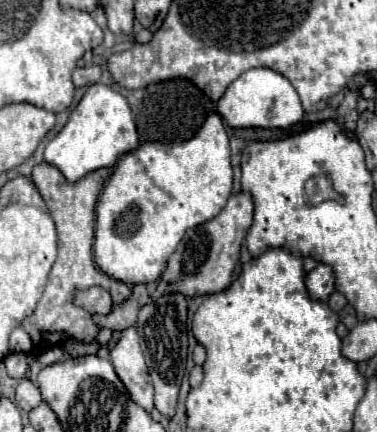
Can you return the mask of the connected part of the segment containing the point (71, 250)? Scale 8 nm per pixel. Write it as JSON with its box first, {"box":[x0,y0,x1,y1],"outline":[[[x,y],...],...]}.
{"box":[23,163,131,345],"outline":[[[41,163],[41,165],[33,167],[31,181],[37,187],[37,191],[41,193],[45,205],[49,207],[49,213],[55,221],[57,235],[59,235],[59,241],[57,241],[59,253],[57,253],[57,261],[49,273],[45,293],[43,293],[41,301],[37,303],[37,309],[31,313],[31,317],[27,317],[23,321],[23,329],[35,341],[49,339],[49,345],[57,345],[63,339],[75,339],[81,343],[89,343],[97,337],[99,327],[91,321],[91,315],[73,303],[77,291],[85,291],[89,287],[99,285],[111,293],[115,303],[125,301],[131,295],[131,287],[117,279],[111,279],[109,275],[99,271],[93,261],[93,255],[91,255],[93,253],[93,235],[95,235],[95,205],[97,205],[97,197],[103,189],[107,177],[109,177],[109,169],[97,169],[77,183],[67,183],[65,177],[53,165]]]}

